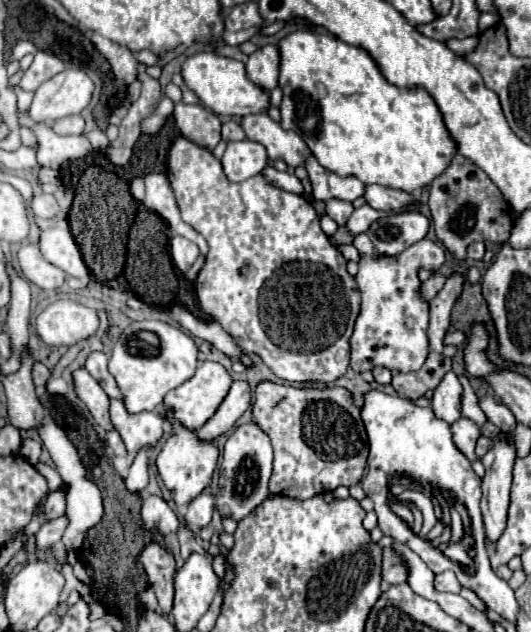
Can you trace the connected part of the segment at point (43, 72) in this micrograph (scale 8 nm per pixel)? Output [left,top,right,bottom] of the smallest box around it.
[20,51,66,91]

